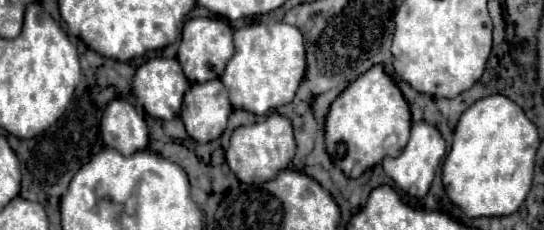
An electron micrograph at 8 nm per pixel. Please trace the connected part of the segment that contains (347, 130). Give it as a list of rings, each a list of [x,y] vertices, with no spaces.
[[[372,66],[366,74],[356,78],[330,106],[326,116],[326,150],[332,162],[348,176],[358,178],[368,168],[380,164],[386,156],[394,158],[410,138],[410,108],[384,72],[384,66]]]

